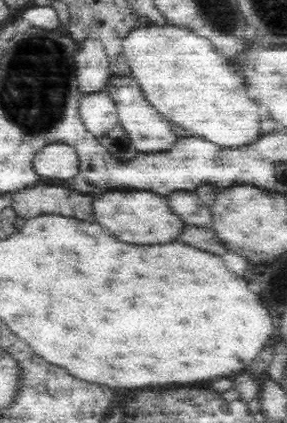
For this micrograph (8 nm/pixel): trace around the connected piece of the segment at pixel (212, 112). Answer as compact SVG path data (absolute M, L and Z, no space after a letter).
M151 24L133 28L122 38L122 47L130 75L137 79L145 100L149 100L149 104L153 104L157 112L161 112L169 122L183 126L191 136L201 136L225 148L249 144L259 138L257 102L247 96L243 78L229 70L225 58L213 50L209 40L181 26Z

